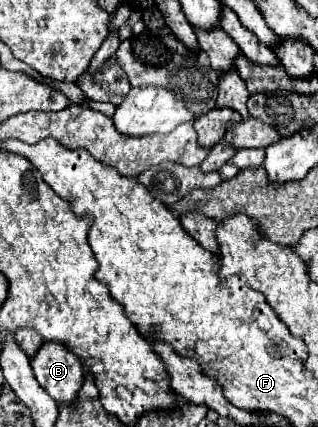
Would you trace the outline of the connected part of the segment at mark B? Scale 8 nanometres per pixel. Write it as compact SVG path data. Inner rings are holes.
M50 342L38 350L38 356L34 356L34 360L30 360L32 364L32 370L34 370L34 376L38 380L38 384L60 404L60 406L66 406L66 404L74 404L76 402L76 396L84 384L84 368L80 364L80 360L68 350L68 348L62 348L62 344L58 342Z

